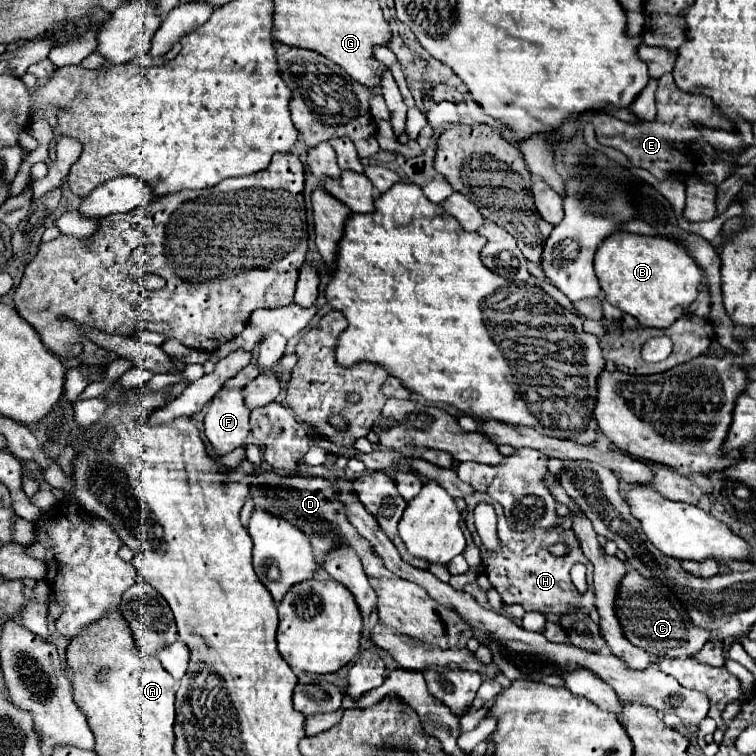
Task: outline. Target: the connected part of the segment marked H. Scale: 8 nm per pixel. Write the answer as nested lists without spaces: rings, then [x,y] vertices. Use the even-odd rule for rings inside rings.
[[[531,528],[527,532],[503,532],[503,546],[499,550],[481,550],[481,556],[483,556],[483,562],[487,566],[487,576],[489,576],[489,582],[493,584],[493,588],[501,594],[503,602],[505,604],[521,604],[527,612],[543,612],[543,614],[565,614],[565,612],[573,612],[575,608],[579,608],[581,612],[591,612],[595,610],[595,590],[593,590],[593,568],[589,564],[589,560],[585,558],[579,542],[575,540],[575,532],[573,530],[565,530],[565,528],[553,528],[553,530],[539,530],[539,528]],[[555,542],[565,542],[569,546],[569,554],[563,556],[563,558],[557,558],[557,556],[551,556],[549,554],[549,544],[555,544]],[[573,564],[585,564],[587,566],[587,592],[581,594],[573,582],[571,582],[571,576],[569,576],[569,570],[573,568]]]

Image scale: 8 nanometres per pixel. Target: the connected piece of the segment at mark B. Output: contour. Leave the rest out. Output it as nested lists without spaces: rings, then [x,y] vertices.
[[[615,232],[603,240],[595,254],[595,272],[605,300],[633,316],[641,328],[669,328],[679,316],[687,314],[701,284],[701,268],[679,244],[629,232]]]

